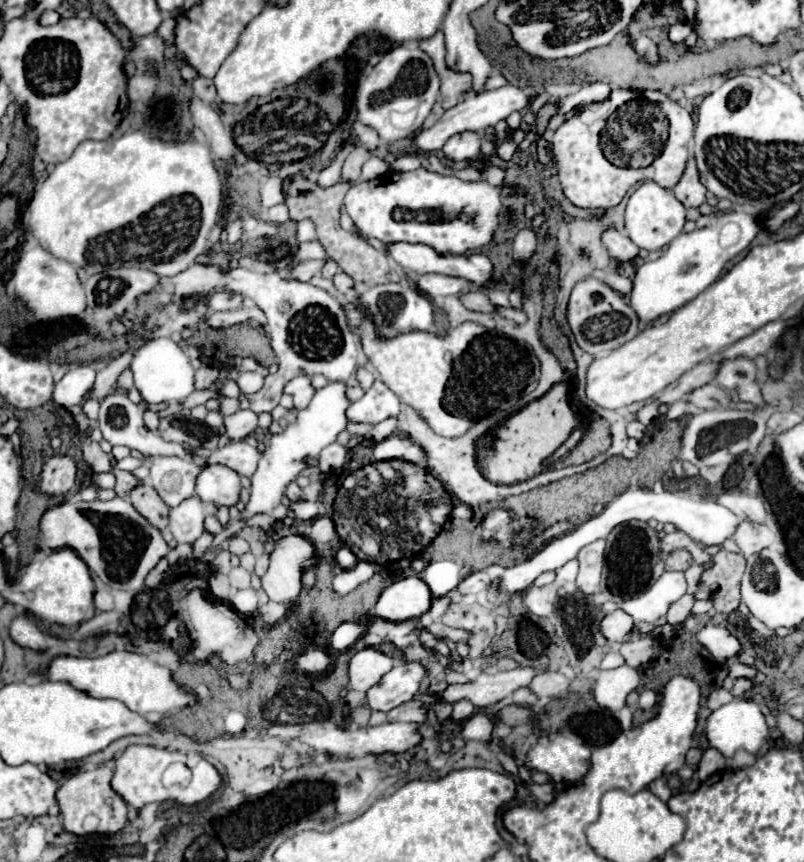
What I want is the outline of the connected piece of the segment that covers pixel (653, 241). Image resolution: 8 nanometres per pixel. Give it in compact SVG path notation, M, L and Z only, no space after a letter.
M645 180L629 196L625 208L625 232L639 248L653 252L669 246L671 240L683 232L683 224L685 224L685 206L679 204L679 200L675 200L671 190L661 188L657 182Z

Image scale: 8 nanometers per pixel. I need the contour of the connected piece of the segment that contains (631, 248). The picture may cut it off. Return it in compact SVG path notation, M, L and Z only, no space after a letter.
M607 230L603 234L603 244L605 248L609 250L611 258L615 258L619 264L625 264L625 262L631 262L637 258L639 254L639 248L621 232L617 230Z

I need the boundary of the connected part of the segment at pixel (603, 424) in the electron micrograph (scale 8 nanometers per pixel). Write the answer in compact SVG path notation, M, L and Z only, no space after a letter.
M597 416L589 428L585 430L587 434L583 436L583 440L577 444L577 448L571 452L571 462L581 464L591 460L593 456L605 452L611 446L611 434L609 434L609 424L607 420L603 420L601 416Z

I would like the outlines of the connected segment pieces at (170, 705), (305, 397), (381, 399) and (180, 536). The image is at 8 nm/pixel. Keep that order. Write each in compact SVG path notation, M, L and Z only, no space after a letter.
M111 652L101 658L71 658L71 656L59 656L53 658L51 666L43 672L47 680L65 680L73 684L79 690L89 692L95 698L115 698L121 700L129 710L137 714L149 714L155 712L155 716L171 716L179 712L179 708L187 706L187 692L171 680L171 670L151 662L143 654L135 652Z
M311 376L293 378L291 382L287 382L285 392L293 396L293 406L295 406L295 410L307 408L309 402L311 402L311 398L313 398L313 394L315 394L315 388L311 386Z
M375 380L363 398L347 408L347 420L357 424L377 424L387 418L395 418L399 414L399 408L399 398L381 380Z
M197 496L171 508L169 530L179 544L193 544L205 532L205 510Z

